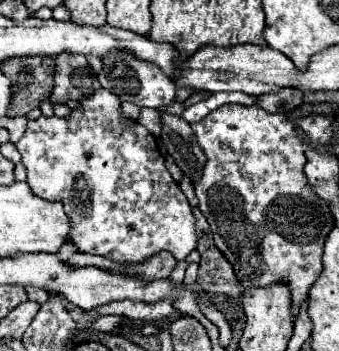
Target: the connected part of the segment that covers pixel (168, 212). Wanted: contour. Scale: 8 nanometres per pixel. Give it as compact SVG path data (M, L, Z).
M97 89L97 93L91 93L89 97L79 101L79 105L81 107L73 109L67 117L39 117L39 119L27 123L25 135L17 143L17 151L21 153L21 161L23 161L25 169L27 169L27 185L31 187L31 191L37 197L41 197L45 201L61 201L63 203L71 226L67 243L74 244L80 252L102 255L103 257L113 259L115 263L127 263L127 265L145 263L147 259L151 259L153 255L157 255L161 251L169 251L177 261L183 261L191 251L197 249L195 217L193 217L193 211L191 211L191 205L189 205L187 197L183 195L179 185L169 175L169 171L165 167L165 161L163 161L163 155L157 149L155 137L139 121L127 119L121 113L121 101L117 101L117 97L113 93L109 93L107 89Z

